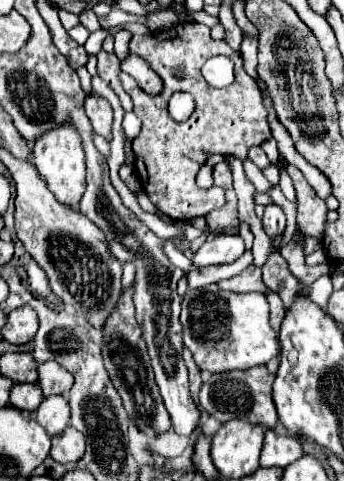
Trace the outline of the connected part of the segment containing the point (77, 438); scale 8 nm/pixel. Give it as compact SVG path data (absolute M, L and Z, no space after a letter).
M66 427L60 435L52 437L50 457L58 463L72 463L84 455L84 435L74 427Z

